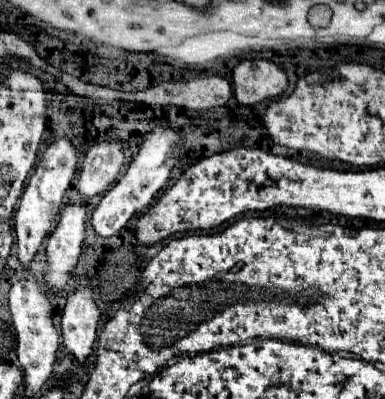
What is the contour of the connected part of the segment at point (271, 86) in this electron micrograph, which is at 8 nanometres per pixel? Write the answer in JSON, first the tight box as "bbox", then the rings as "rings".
{"bbox":[233,59,287,105],"rings":[[[245,59],[235,65],[233,93],[241,105],[255,105],[263,99],[277,97],[287,87],[287,75],[267,59]]]}

